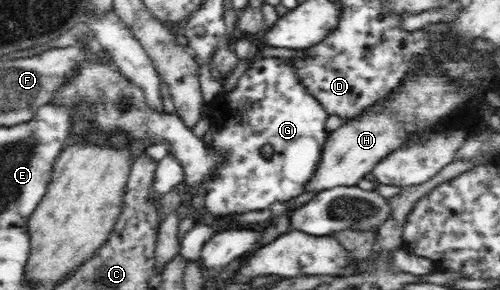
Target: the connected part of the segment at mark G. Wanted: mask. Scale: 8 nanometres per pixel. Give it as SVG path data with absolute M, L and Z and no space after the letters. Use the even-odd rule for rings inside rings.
M264 57L264 59L256 59L254 63L245 71L245 73L238 78L237 86L230 91L225 89L220 92L214 99L209 101L208 117L210 118L211 128L213 130L212 143L216 147L220 148L222 152L228 152L228 162L222 165L220 169L216 171L216 177L208 183L208 185L201 188L201 192L204 193L204 212L211 216L211 219L228 214L244 214L251 210L265 210L270 209L271 205L275 202L288 202L292 197L298 197L305 191L305 187L308 185L310 179L313 178L314 172L317 170L321 155L323 152L324 144L326 143L328 134L324 127L326 127L326 120L329 118L328 112L324 110L324 106L318 104L318 100L306 90L306 86L300 82L300 78L296 74L295 68L290 60L278 59L278 57ZM264 145L272 145L274 152L272 157L266 159L260 154L260 148Z

